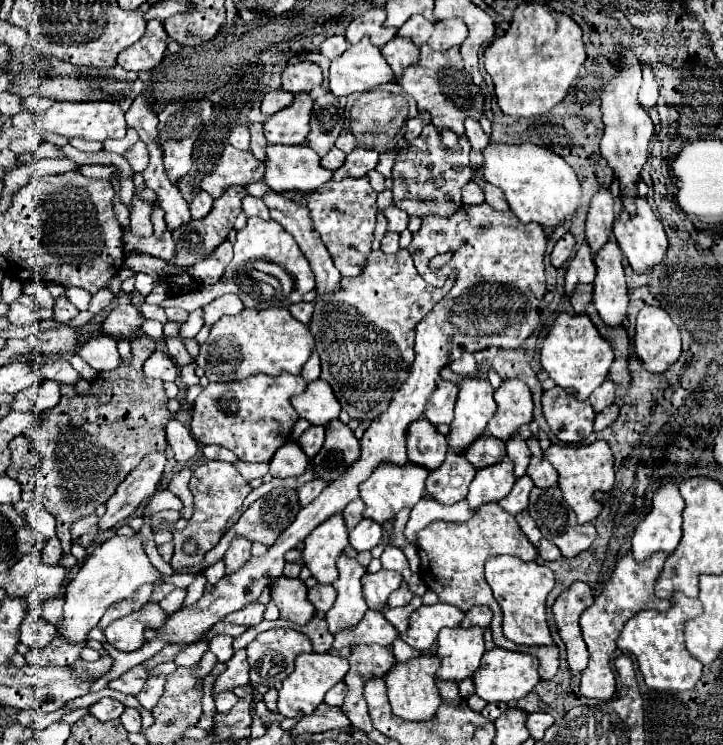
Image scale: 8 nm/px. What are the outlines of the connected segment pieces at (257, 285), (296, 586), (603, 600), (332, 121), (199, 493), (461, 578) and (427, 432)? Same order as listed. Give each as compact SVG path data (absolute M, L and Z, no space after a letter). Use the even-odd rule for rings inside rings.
M249 218L247 226L243 230L237 232L237 240L235 240L235 256L231 260L231 264L227 266L223 278L219 284L213 286L201 286L189 294L177 296L177 298L165 298L161 302L163 308L167 306L177 306L183 308L187 312L193 312L205 304L209 304L211 300L215 300L221 294L237 294L245 308L269 308L269 306L289 306L293 302L301 302L301 296L309 290L315 288L315 280L313 280L313 270L309 268L309 260L305 260L305 254L301 252L301 248L297 246L297 242L293 240L293 236L289 236L289 232L285 232L285 228L281 228L281 224L277 224L275 220L263 220L263 218ZM255 260L267 260L273 262L277 266L281 266L285 272L291 274L293 280L293 290L289 294L283 292L283 284L279 278L265 274L261 270L253 268Z
M279 576L271 584L271 600L279 608L281 618L295 624L307 624L315 614L313 604L307 600L307 586L301 578Z
M631 550L617 562L609 582L603 592L595 598L595 602L581 614L581 632L589 650L589 664L581 672L581 694L593 700L609 700L615 692L615 676L611 672L611 654L615 652L615 640L621 634L623 624L641 610L669 610L669 600L661 600L655 596L655 580L661 574L665 564L665 552L657 552L649 556L649 560L637 562Z
M331 92L315 100L311 112L311 132L307 136L307 146L319 156L325 156L333 146L345 122L345 98L337 98Z
M203 462L201 466L197 466L193 470L191 482L189 482L189 490L193 492L195 498L195 512L189 520L189 526L185 530L175 530L173 532L173 542L175 542L175 554L171 560L173 570L185 568L185 566L195 566L203 562L203 552L195 552L195 554L187 554L183 550L187 540L195 540L197 550L211 550L213 544L217 544L221 540L221 532L227 524L227 520L241 508L245 496L251 492L249 482L235 470L233 464L229 462Z
M485 504L463 524L435 520L429 526L425 526L425 530L417 532L417 550L419 550L419 558L421 558L421 568L419 568L421 578L431 590L437 592L441 602L447 602L447 604L453 604L453 606L465 608L465 610L475 604L489 606L493 610L491 626L493 626L495 646L537 656L541 676L553 678L557 674L559 648L555 644L551 644L551 646L519 646L519 644L513 644L509 638L505 638L505 634L501 630L501 608L495 602L495 598L489 590L489 584L485 582L483 566L485 566L487 558L491 558L491 556L509 554L509 556L517 556L521 560L535 560L537 558L535 546L521 532L515 516L507 514L499 504Z
M425 418L409 424L407 456L411 462L435 470L445 460L445 454L447 454L447 440L443 434L437 432L433 424L429 424Z

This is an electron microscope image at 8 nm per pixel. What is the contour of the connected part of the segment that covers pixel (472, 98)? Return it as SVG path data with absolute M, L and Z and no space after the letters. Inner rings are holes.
M429 44L421 46L421 54L417 64L411 64L411 68L405 68L401 74L401 80L397 84L415 98L419 112L429 112L431 114L431 124L437 128L449 128L457 132L459 136L465 132L463 130L463 120L467 116L471 118L481 118L483 110L483 96L477 86L469 84L469 72L463 68L463 60L459 54L459 48L453 46L445 52L435 52L429 48Z

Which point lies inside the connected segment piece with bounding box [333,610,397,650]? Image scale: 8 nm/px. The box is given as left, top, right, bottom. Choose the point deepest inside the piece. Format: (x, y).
(374, 629)

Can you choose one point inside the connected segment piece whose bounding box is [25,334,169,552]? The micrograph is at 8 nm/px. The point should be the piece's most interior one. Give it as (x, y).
(89, 442)

